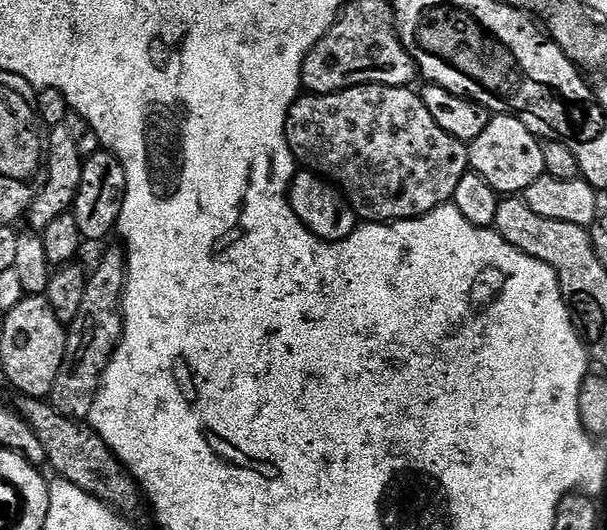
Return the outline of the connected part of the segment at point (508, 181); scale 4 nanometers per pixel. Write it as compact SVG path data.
M498 114L489 117L486 124L486 132L478 136L470 144L468 160L471 169L481 174L501 196L520 196L534 180L538 180L544 174L542 164L542 142L536 135L511 114Z

